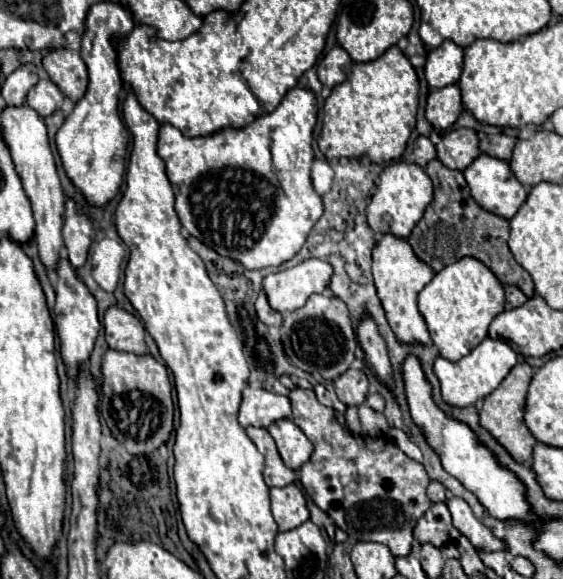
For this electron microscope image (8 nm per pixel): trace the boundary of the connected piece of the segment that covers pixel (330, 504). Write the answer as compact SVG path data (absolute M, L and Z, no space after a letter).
M293 388L289 400L293 422L305 432L315 448L309 462L299 470L305 492L349 534L349 538L381 542L389 546L393 556L407 556L413 546L413 528L431 506L431 500L425 494L427 482L431 482L425 468L401 452L391 440L353 436L339 426L335 410L317 402L313 390Z

